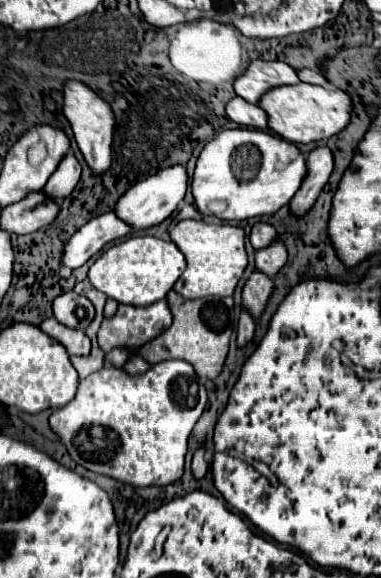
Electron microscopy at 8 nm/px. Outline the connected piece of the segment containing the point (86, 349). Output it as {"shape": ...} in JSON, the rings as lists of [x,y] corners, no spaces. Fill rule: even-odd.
{"shape":[[[54,317],[52,319],[46,319],[40,329],[44,333],[48,333],[52,339],[60,341],[68,355],[88,355],[90,353],[90,339],[86,337],[86,333],[82,329],[70,329],[62,323],[58,323]]]}

